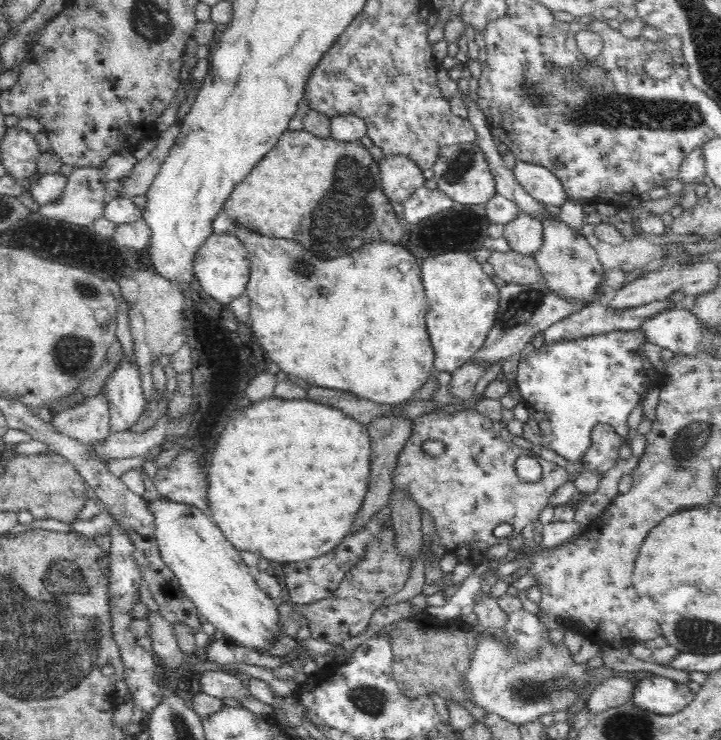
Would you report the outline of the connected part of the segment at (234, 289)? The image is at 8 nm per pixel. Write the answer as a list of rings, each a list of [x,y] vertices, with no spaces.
[[[214,233],[197,248],[192,261],[192,271],[194,271],[195,284],[201,288],[201,292],[211,296],[218,303],[230,304],[238,296],[242,296],[246,292],[249,282],[251,264],[246,247],[242,241],[231,233]]]

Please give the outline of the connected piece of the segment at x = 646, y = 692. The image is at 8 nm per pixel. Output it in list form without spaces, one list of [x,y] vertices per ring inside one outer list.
[[[652,675],[644,678],[640,683],[636,682],[635,692],[632,693],[631,702],[635,707],[640,707],[643,711],[652,712],[658,715],[673,715],[680,712],[692,703],[694,695],[687,684],[674,682],[670,678],[663,678],[660,675]]]

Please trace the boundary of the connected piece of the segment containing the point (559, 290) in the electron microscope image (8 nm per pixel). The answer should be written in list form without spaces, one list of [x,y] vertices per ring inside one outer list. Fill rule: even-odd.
[[[544,221],[544,242],[542,248],[534,253],[543,283],[562,300],[589,307],[592,303],[600,303],[604,298],[603,285],[607,282],[604,265],[600,263],[594,247],[588,243],[586,236],[572,230],[565,222]]]

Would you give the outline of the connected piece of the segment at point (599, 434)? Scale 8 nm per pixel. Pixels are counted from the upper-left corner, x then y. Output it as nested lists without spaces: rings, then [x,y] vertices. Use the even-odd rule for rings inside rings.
[[[598,424],[591,432],[590,446],[581,461],[601,481],[620,460],[620,448],[629,444],[631,439],[632,433],[619,435],[610,424]]]

